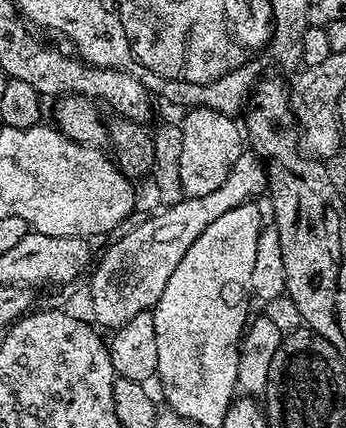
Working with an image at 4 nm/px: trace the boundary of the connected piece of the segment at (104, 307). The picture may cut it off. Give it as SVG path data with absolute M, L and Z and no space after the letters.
M244 151L237 163L233 163L233 171L229 171L225 183L221 183L217 191L209 191L209 195L200 197L184 197L181 203L166 206L162 210L164 213L153 214L124 237L117 238L104 251L103 258L100 261L98 258L90 274L94 320L104 330L114 331L129 323L133 315L154 310L161 299L161 291L165 291L165 283L169 283L169 275L177 271L177 263L185 259L185 251L197 243L201 231L205 231L205 227L209 227L217 215L225 215L225 211L233 211L233 207L248 204L268 185L264 162L254 152Z

